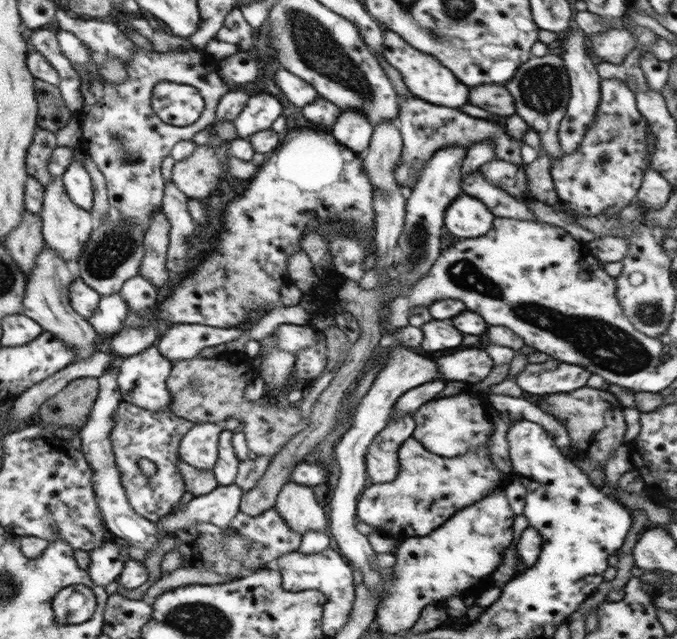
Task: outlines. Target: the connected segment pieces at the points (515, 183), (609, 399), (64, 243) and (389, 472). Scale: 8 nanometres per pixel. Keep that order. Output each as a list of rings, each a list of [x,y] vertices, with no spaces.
[[[494,158],[490,162],[483,164],[479,171],[494,186],[500,187],[500,190],[507,192],[510,196],[525,202],[527,205],[534,202],[527,183],[524,164],[514,164],[506,162],[504,159]]]
[[[583,386],[570,393],[546,395],[545,400],[550,406],[550,415],[568,429],[571,444],[576,452],[584,452],[586,458],[600,467],[604,468],[610,454],[625,443],[627,424],[623,414],[624,408],[606,387],[596,389]]]
[[[54,178],[48,186],[45,186],[43,200],[39,217],[43,222],[42,234],[45,244],[52,247],[67,262],[78,260],[94,232],[96,219],[91,212],[76,206],[61,178]]]
[[[411,414],[389,420],[370,443],[365,454],[369,483],[386,484],[400,474],[398,449],[402,442],[412,436],[415,420]]]

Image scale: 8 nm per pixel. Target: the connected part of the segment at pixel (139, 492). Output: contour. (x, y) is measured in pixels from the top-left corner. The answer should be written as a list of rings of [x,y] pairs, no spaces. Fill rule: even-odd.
[[[125,401],[115,412],[115,425],[112,427],[110,439],[122,476],[123,488],[131,506],[154,523],[160,522],[161,518],[169,514],[181,502],[182,495],[187,491],[186,483],[175,464],[180,461],[179,442],[194,425],[194,422],[180,418],[171,411],[154,413]],[[140,458],[148,458],[156,464],[158,472],[155,476],[144,475],[138,467]]]

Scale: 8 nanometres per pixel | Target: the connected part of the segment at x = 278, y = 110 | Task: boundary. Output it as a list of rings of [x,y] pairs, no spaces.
[[[270,94],[251,96],[243,111],[233,120],[238,138],[249,140],[263,130],[271,128],[272,123],[282,114],[282,104]]]

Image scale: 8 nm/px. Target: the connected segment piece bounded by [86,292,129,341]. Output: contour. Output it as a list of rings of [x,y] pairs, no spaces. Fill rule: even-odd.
[[[118,292],[110,296],[101,296],[95,313],[86,320],[94,327],[96,334],[107,341],[122,330],[121,326],[128,311],[126,301]]]

